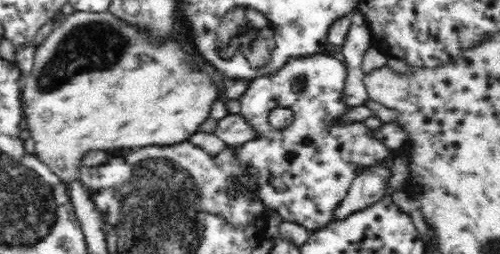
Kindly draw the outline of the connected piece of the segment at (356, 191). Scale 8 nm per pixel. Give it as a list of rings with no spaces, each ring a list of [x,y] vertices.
[[[392,163],[387,167],[376,165],[373,169],[367,169],[353,178],[345,200],[333,213],[332,221],[344,220],[348,215],[366,209],[386,197],[385,189],[387,189],[387,179],[391,175],[391,166]]]

